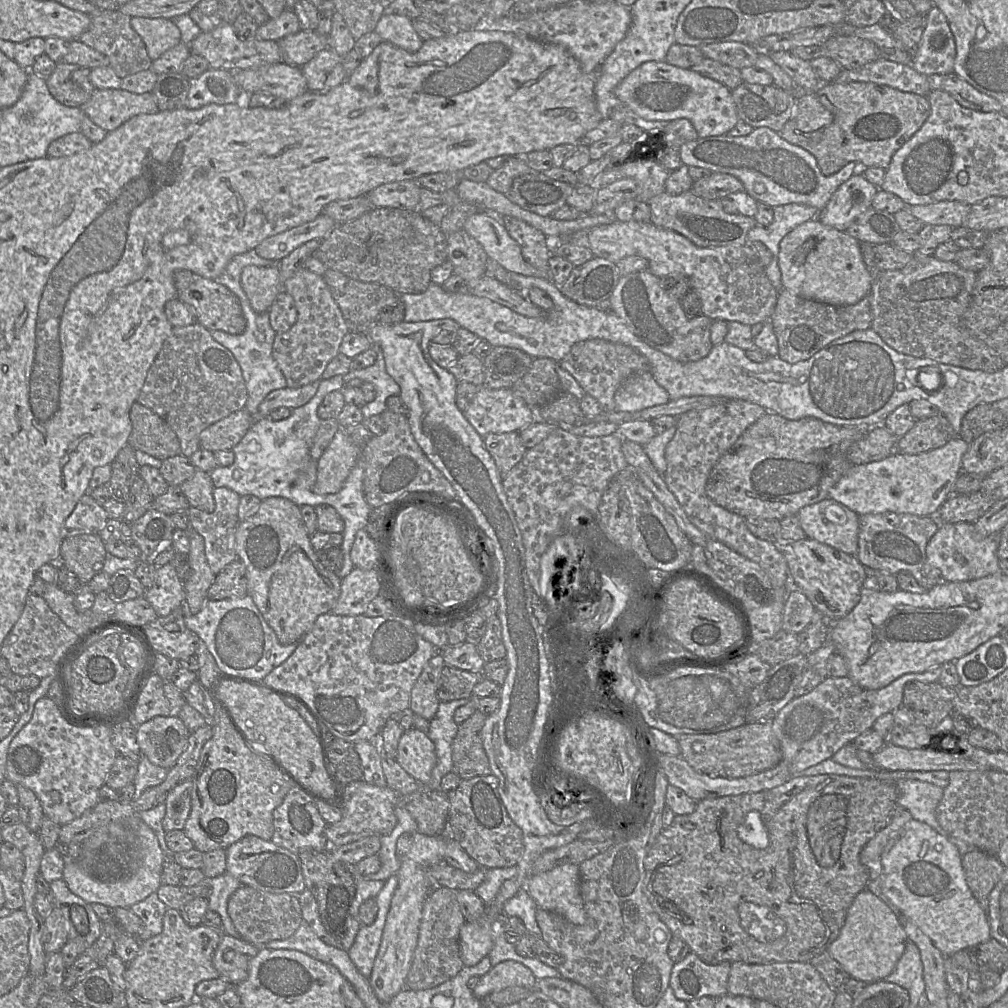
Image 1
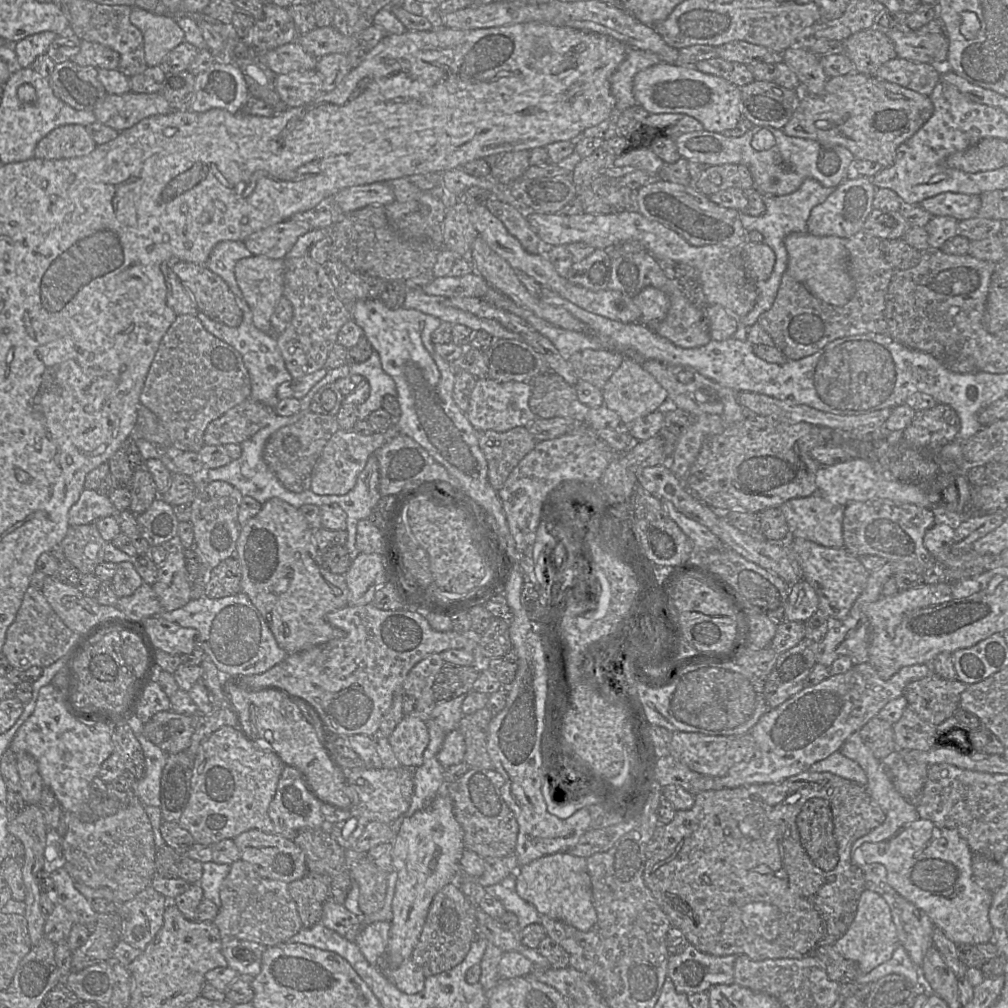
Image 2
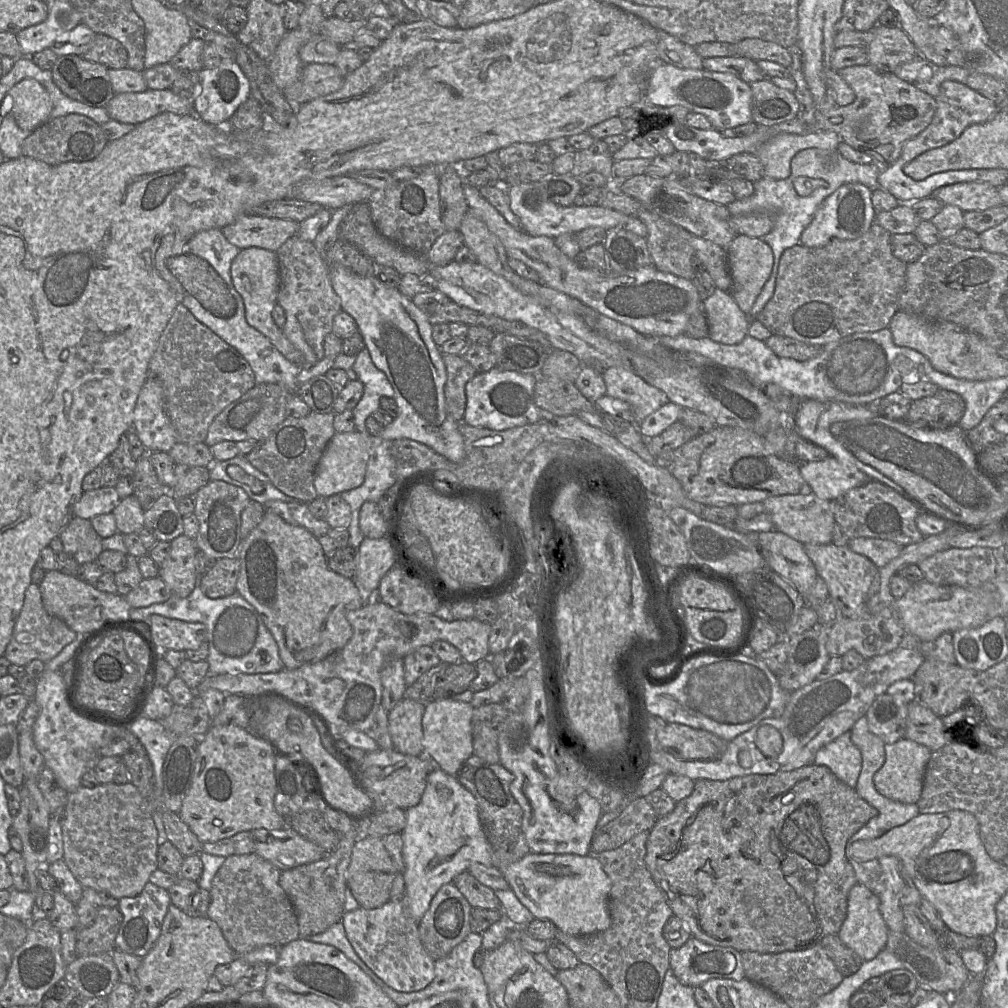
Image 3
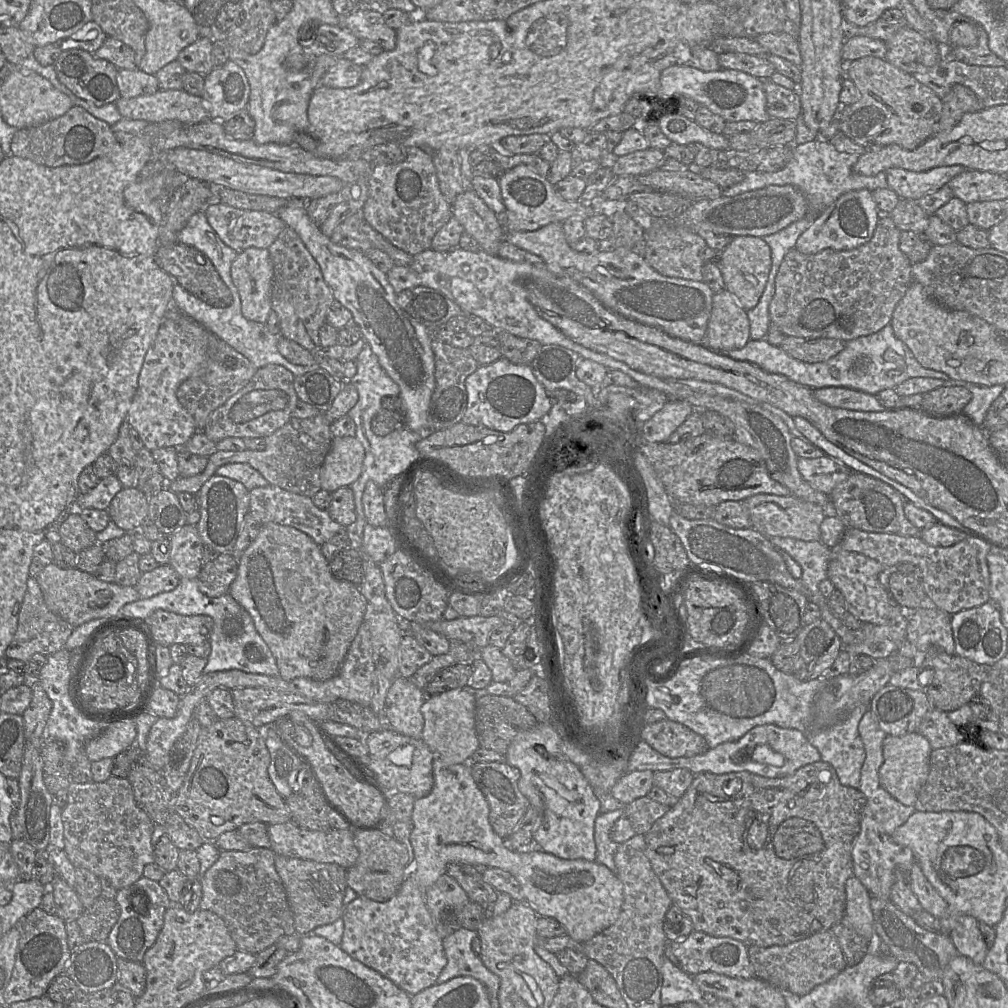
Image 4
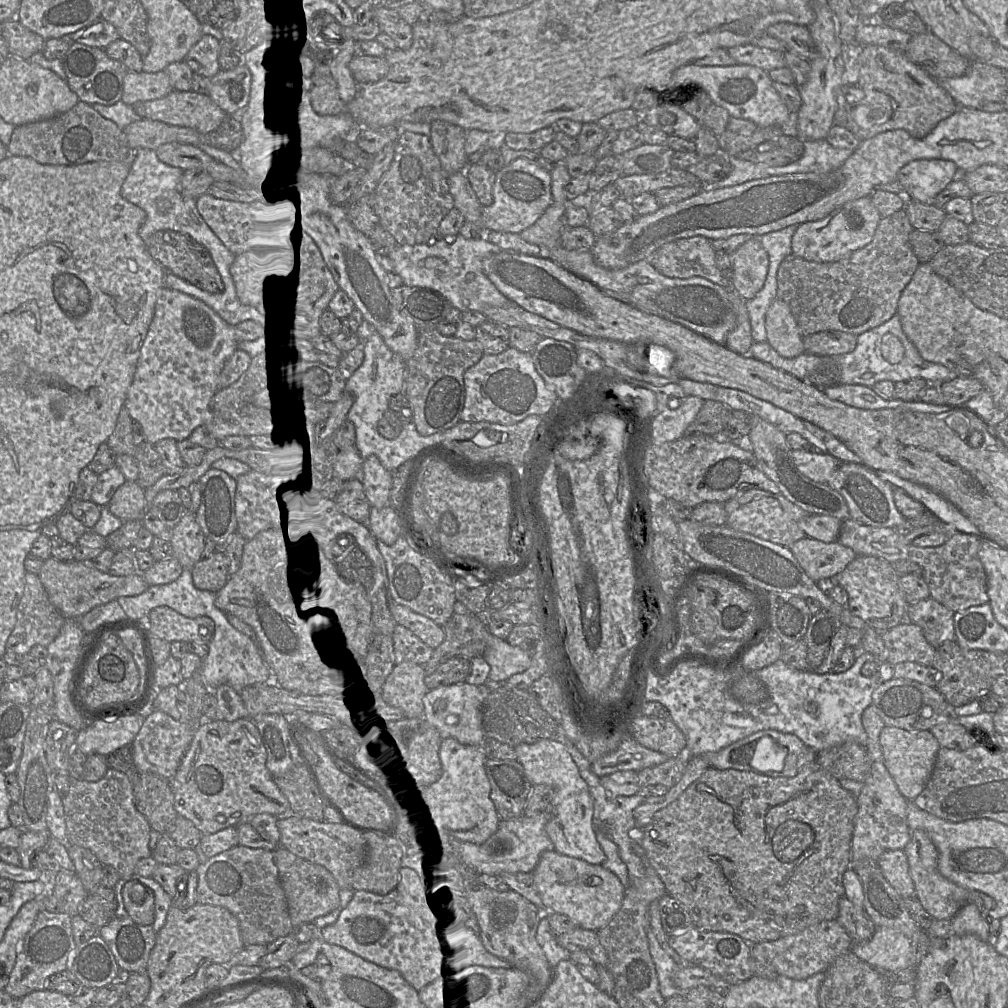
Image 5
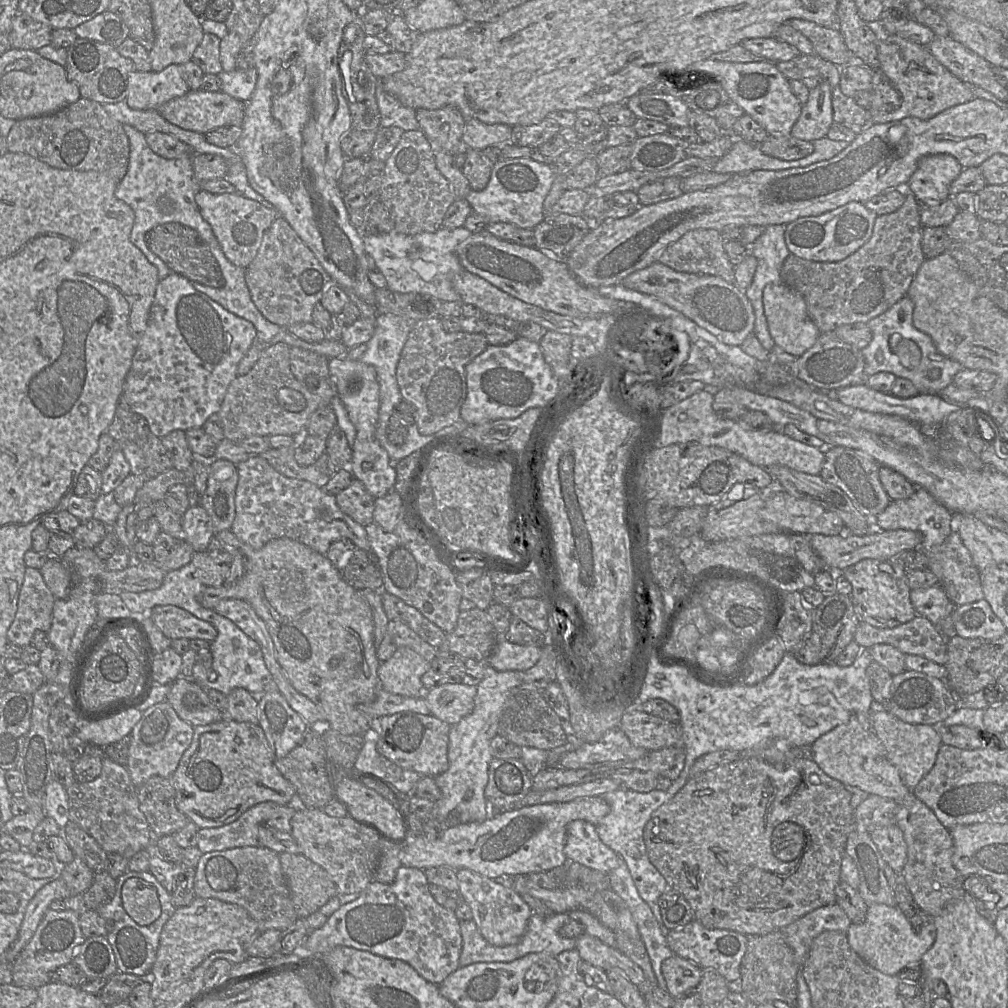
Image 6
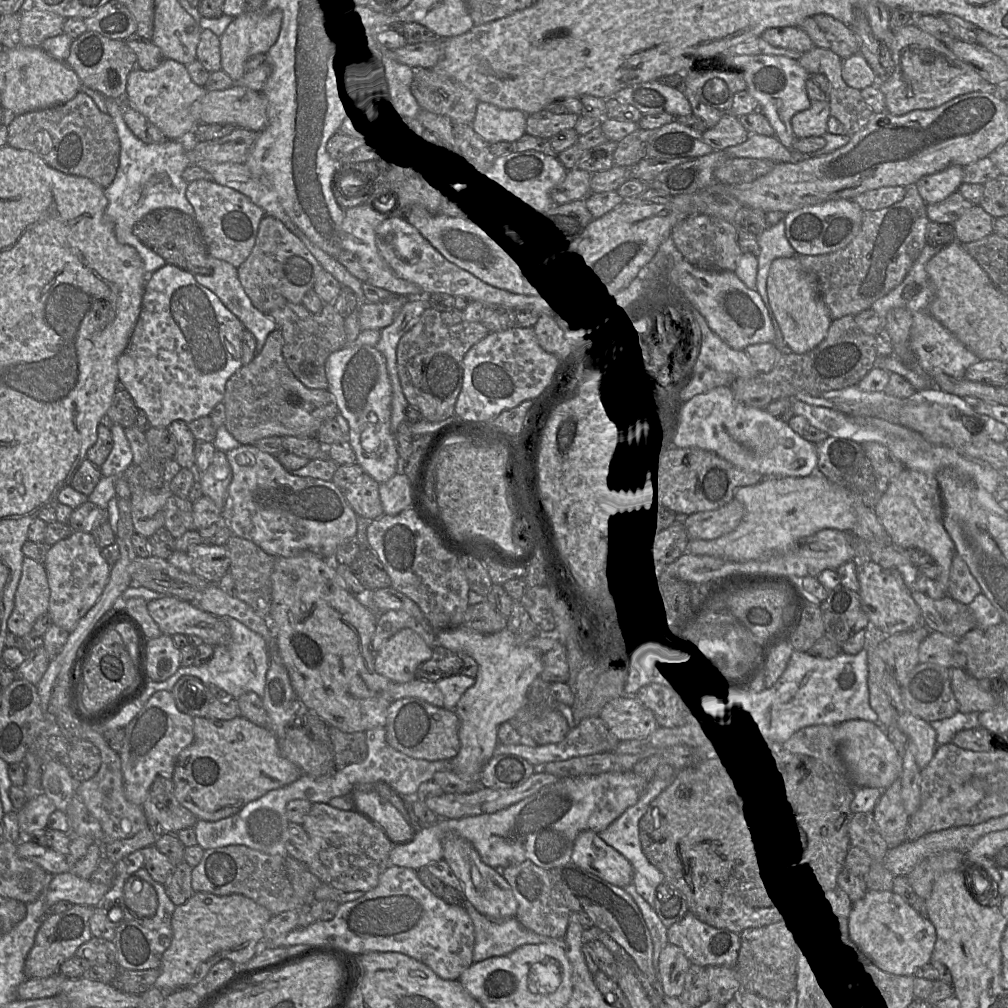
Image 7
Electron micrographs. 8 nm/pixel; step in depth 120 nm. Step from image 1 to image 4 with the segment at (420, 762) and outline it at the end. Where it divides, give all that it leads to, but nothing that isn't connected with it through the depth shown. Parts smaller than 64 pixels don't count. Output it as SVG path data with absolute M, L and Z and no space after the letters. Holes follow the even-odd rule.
M398 676L392 681L385 703L385 723L394 731L422 739L424 717L421 707L426 701L426 693L411 679Z

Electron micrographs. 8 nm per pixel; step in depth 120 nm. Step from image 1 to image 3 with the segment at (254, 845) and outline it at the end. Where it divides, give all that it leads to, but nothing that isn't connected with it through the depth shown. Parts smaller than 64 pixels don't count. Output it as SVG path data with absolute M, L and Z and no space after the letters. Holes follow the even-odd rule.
M290 826L278 830L252 830L255 853L280 871L316 862L327 853L320 846L305 839Z

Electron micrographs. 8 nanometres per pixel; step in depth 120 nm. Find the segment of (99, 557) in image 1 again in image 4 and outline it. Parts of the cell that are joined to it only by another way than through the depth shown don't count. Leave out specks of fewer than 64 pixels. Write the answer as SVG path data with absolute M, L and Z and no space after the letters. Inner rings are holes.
M80 512L71 513L59 526L60 542L75 554L97 543L94 532L80 516Z

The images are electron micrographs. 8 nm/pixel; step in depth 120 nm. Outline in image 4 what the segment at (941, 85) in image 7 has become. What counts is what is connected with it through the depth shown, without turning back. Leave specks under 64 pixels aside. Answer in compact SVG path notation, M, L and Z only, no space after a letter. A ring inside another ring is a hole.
M867 56L849 62L845 76L855 84L859 99L838 111L839 128L856 144L866 150L890 144L914 150L935 134L942 113L942 99L912 74L885 59Z

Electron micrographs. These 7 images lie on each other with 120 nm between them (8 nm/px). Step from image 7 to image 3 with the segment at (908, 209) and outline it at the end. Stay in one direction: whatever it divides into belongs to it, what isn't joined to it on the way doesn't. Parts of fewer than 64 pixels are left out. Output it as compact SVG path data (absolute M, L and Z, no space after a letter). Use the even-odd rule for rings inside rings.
M873 222L870 229L857 239L833 239L818 248L797 244L786 249L780 257L774 293L755 319L772 334L817 346L825 346L854 333L876 332L889 327L898 311L898 298L905 285L907 267L893 255L891 237L890 232Z

